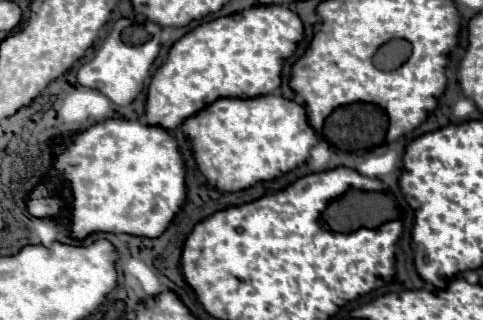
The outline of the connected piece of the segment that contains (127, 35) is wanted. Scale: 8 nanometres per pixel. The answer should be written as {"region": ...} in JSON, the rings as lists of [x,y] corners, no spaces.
{"region":[[[120,19],[114,23],[96,57],[78,69],[78,83],[104,93],[116,105],[128,105],[142,91],[150,65],[160,51],[160,25]]]}

